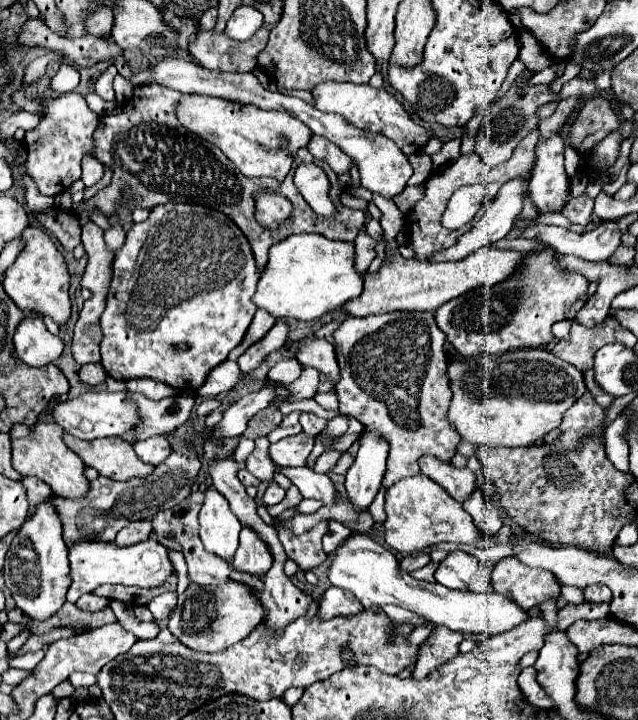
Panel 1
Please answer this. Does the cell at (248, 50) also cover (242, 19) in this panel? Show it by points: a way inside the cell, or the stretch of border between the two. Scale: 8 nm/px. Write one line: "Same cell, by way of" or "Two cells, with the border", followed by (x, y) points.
Two cells, with the border (222, 34), (229, 37), (229, 39), (233, 39), (233, 41), (243, 42), (253, 37), (253, 35), (262, 26), (264, 26)

